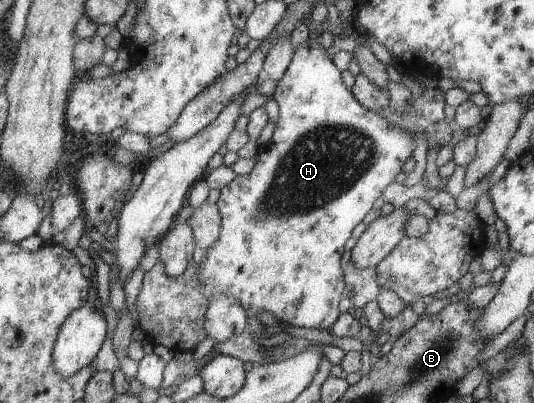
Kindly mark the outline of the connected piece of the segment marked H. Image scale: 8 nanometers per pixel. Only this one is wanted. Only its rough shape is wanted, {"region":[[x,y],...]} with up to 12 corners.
{"region":[[311,24],[271,140],[220,189],[205,294],[327,329],[414,136]]}

